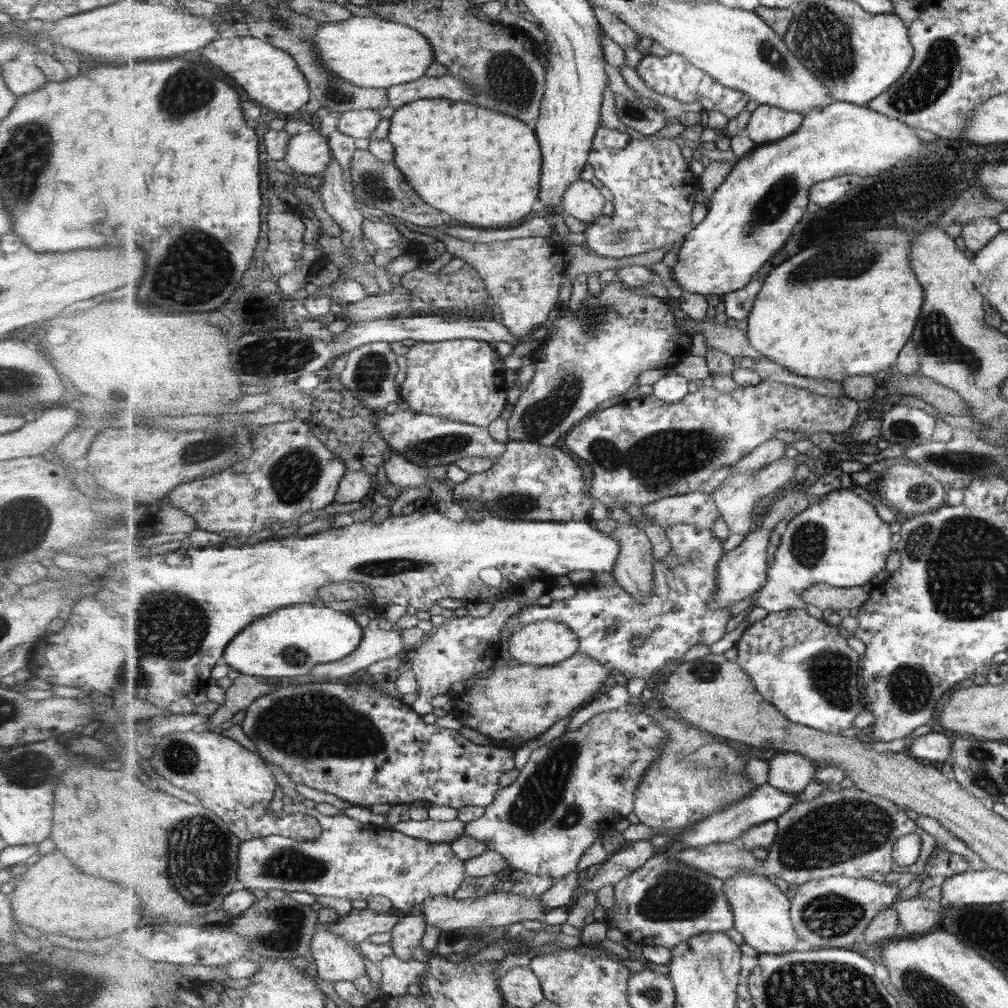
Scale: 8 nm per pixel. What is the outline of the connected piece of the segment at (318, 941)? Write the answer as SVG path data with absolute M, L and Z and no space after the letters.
M319 924L312 938L312 958L317 965L317 977L329 982L348 980L355 982L365 973L365 964L354 944Z

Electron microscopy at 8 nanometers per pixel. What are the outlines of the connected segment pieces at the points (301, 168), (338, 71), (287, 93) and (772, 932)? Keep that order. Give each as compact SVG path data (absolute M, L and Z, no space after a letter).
M313 127L306 133L297 133L291 137L284 161L293 169L291 177L298 173L321 175L333 158L329 139Z
M353 16L341 22L324 23L313 36L322 62L335 75L363 88L391 88L415 82L436 62L436 51L422 32L387 19Z
M253 36L219 37L205 46L197 58L230 76L248 94L248 100L266 106L280 117L293 117L298 110L304 109L307 102L314 99L310 81L299 69L296 59L269 41Z
M743 872L725 881L724 890L734 909L734 929L742 934L747 945L762 955L785 956L794 952L800 938L792 922L792 901L777 884L755 872Z

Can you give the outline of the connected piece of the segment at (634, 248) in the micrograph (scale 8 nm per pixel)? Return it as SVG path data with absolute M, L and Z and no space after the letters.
M602 126L595 135L589 163L596 178L614 195L614 212L586 223L583 232L595 254L625 258L665 246L674 252L681 250L687 236L697 226L691 223L691 214L702 182L699 175L691 171L675 140L649 137L638 140Z

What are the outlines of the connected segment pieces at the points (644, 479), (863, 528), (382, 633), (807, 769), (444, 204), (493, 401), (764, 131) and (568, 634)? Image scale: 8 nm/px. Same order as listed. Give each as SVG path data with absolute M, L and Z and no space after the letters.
M763 380L763 382L761 382L761 384L757 384L757 386L740 386L735 390L735 392L731 392L731 394L723 394L715 384L712 386L704 386L700 384L693 387L688 396L683 398L679 403L670 404L664 402L652 393L646 396L641 395L634 400L624 400L611 408L597 411L587 419L583 420L582 423L577 424L567 434L565 438L565 446L592 467L594 477L593 482L591 482L591 495L597 499L597 502L601 502L609 508L620 505L625 506L627 503L629 503L629 505L649 505L650 503L657 502L662 498L703 490L701 485L713 476L713 472L723 468L724 466L733 465L734 463L737 464L757 448L766 446L769 441L774 439L777 431L801 432L809 435L814 433L829 433L832 435L846 433L851 426L855 426L855 420L857 420L857 416L859 416L859 408L861 408L861 406L859 406L859 402L857 402L857 400L852 400L848 397L832 398L831 396L822 396L817 392L807 390L807 388L799 388L799 386L785 384L781 381Z
M835 489L821 500L813 502L805 512L785 523L784 534L774 554L774 562L769 565L766 585L757 592L755 606L765 608L769 613L792 609L805 609L803 592L819 583L827 583L839 588L853 588L871 585L871 578L885 570L889 554L896 548L897 536L891 532L886 520L881 520L877 508L853 489Z
M371 619L364 628L364 636L359 648L343 658L329 664L319 664L311 672L311 682L327 682L343 676L356 676L366 671L371 664L395 658L407 653L405 639L401 631L381 630L377 620Z
M777 752L768 762L767 782L787 793L801 793L817 774L815 761L795 752Z
M423 99L400 106L389 118L387 138L395 147L395 164L428 204L469 227L494 229L523 220L539 201L543 155L537 132L501 112L449 99Z
M447 340L445 342L416 342L405 354L407 358L406 378L400 384L402 399L411 410L425 415L439 416L446 420L458 421L488 427L501 416L507 406L507 382L502 357L492 343L482 340Z
M759 105L747 123L748 136L759 145L773 143L793 134L802 126L803 121L804 114L801 112Z
M549 619L517 629L508 649L519 663L544 667L571 658L579 647L579 635L573 629Z

